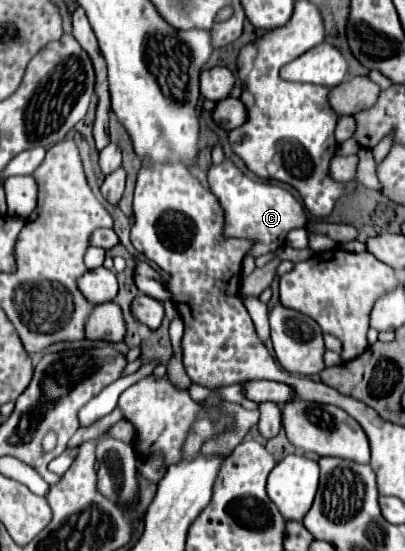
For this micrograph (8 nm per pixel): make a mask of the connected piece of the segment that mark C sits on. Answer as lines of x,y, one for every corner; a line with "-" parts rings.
225,157
219,165
211,165
209,185
211,193
219,197
219,203
227,213
227,235
253,239
255,249
251,249
251,255
255,257
283,247
285,237
291,229
307,225
307,213
303,205
289,191
271,183
253,181
229,157

